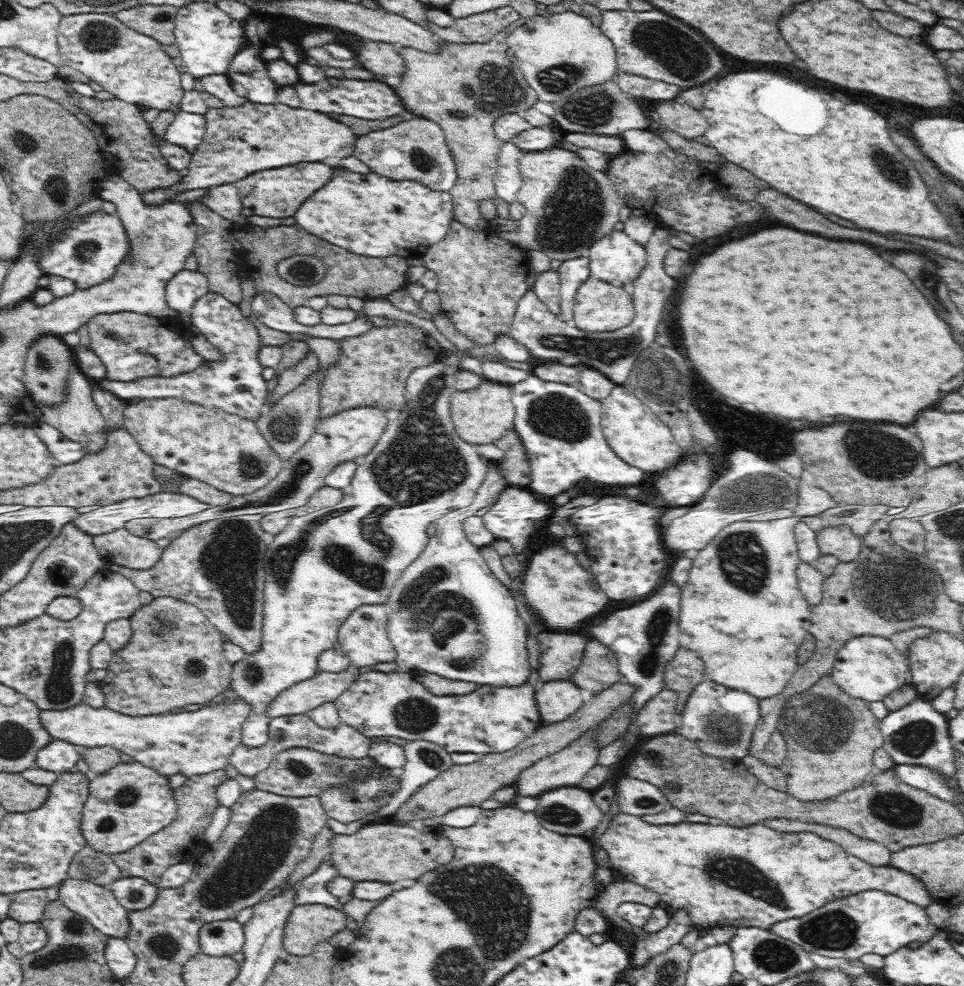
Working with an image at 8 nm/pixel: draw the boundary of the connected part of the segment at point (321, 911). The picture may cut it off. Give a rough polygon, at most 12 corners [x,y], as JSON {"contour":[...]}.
{"contour":[[296,905],[282,946],[308,955],[316,942],[344,930],[346,912]]}

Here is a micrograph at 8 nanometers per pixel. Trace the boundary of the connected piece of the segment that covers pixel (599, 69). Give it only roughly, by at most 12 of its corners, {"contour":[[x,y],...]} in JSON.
{"contour":[[571,10],[506,34],[539,100],[618,74],[613,42]]}

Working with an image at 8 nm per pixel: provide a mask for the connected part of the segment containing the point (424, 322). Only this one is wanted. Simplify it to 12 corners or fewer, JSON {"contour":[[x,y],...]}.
{"contour":[[386,298],[364,299],[365,316],[412,323],[436,338],[445,352],[457,350],[432,320],[400,310]]}

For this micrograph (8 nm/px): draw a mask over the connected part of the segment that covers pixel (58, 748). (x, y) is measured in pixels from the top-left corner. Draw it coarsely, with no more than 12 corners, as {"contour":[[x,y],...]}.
{"contour":[[53,741],[40,750],[36,767],[70,772],[81,749]]}

